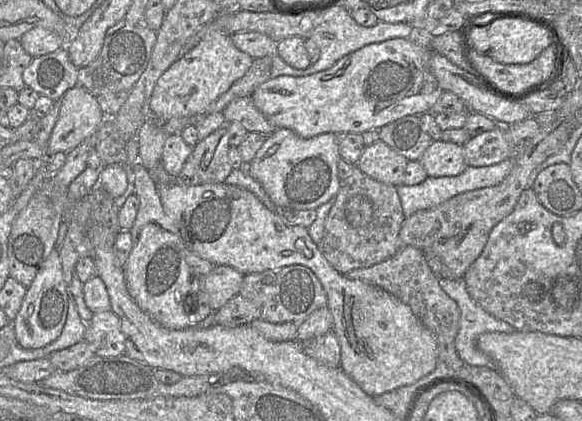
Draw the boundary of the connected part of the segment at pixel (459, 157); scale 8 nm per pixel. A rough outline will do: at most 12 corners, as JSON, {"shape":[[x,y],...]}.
{"shape":[[433,140],[419,163],[430,177],[467,167],[463,146]]}

